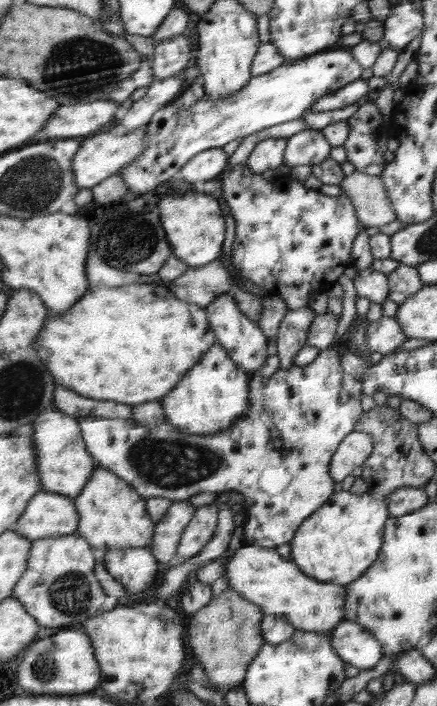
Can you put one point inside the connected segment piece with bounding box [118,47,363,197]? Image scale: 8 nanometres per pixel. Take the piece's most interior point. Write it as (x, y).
(173, 137)

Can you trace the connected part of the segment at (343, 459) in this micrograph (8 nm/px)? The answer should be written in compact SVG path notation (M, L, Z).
M354 430L345 440L338 445L337 452L333 454L332 464L329 470L333 473L333 479L341 483L356 466L364 460L368 460L373 452L376 439L366 431Z

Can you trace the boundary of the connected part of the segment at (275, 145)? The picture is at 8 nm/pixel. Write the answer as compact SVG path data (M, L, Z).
M271 138L259 142L248 156L245 164L256 173L281 166L284 162L284 152L287 138Z

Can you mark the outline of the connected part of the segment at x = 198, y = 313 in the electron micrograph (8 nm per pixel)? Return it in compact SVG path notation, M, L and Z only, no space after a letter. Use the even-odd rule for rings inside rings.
M136 283L109 288L92 287L64 314L49 314L36 340L37 354L50 366L59 386L82 396L127 405L161 401L211 349L218 344L208 311L174 297L164 287Z

